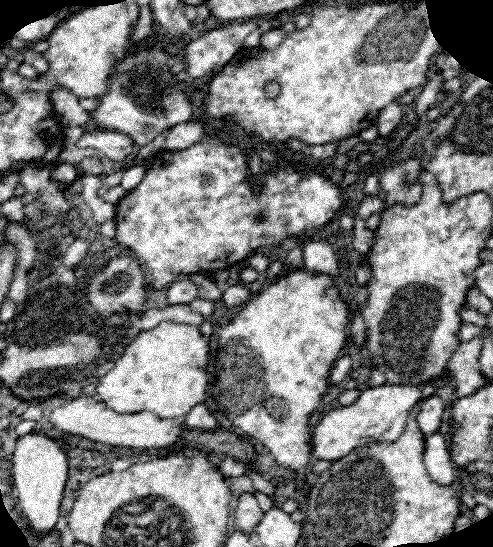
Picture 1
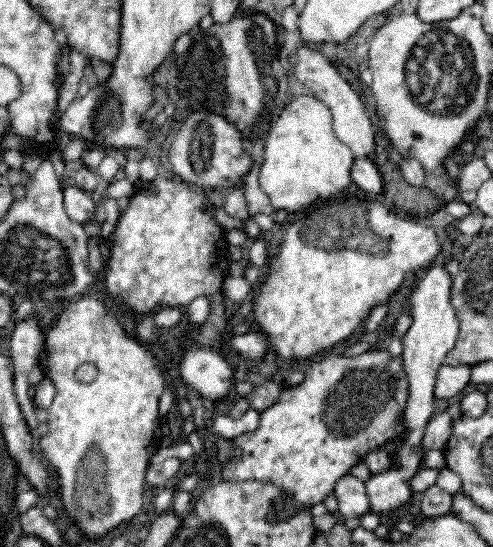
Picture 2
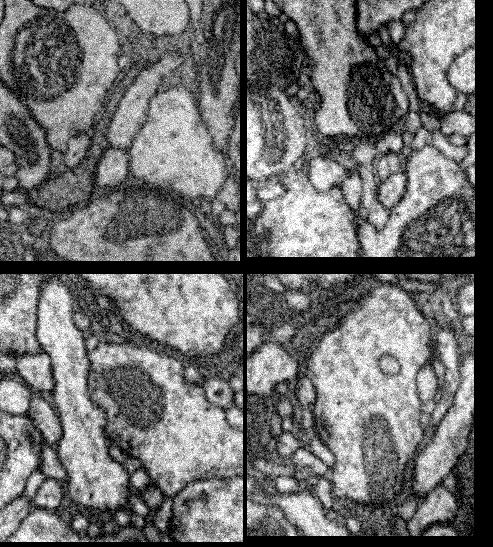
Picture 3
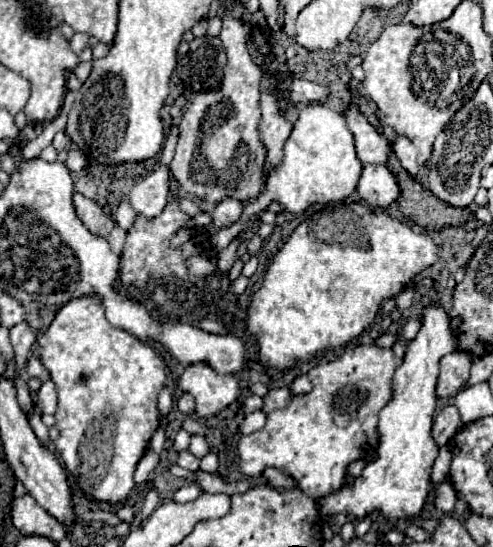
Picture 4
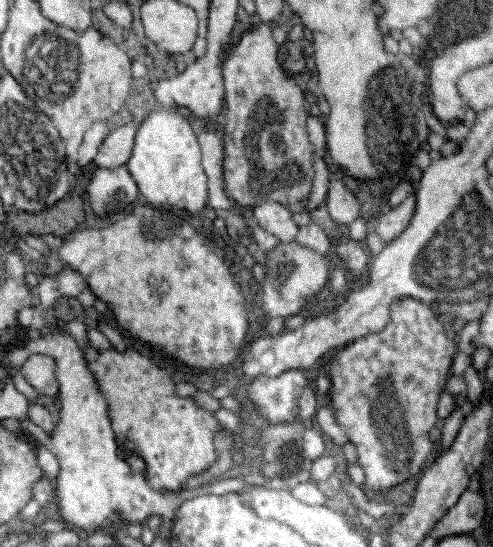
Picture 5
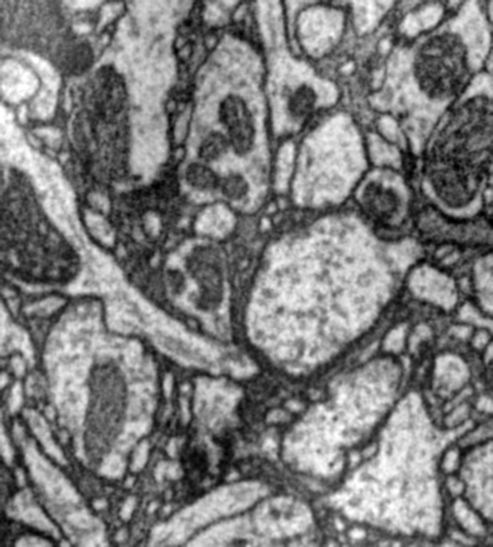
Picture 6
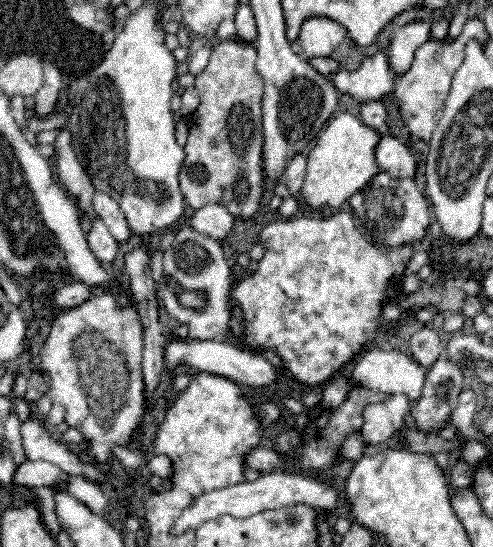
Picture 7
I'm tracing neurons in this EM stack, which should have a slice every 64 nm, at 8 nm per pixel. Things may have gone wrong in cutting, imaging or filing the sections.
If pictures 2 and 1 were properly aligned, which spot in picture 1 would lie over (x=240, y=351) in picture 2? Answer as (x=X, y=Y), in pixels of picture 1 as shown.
(x=315, y=237)

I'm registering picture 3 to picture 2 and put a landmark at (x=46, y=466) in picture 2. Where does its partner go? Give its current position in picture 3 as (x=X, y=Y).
(x=427, y=455)

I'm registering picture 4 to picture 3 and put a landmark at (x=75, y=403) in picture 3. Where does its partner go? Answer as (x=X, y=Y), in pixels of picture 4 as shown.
(x=413, y=409)

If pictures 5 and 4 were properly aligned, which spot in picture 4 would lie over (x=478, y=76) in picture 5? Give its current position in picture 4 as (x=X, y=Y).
(x=14, y=76)

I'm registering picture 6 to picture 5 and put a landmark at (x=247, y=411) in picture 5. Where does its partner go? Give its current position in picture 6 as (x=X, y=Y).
(x=245, y=411)

